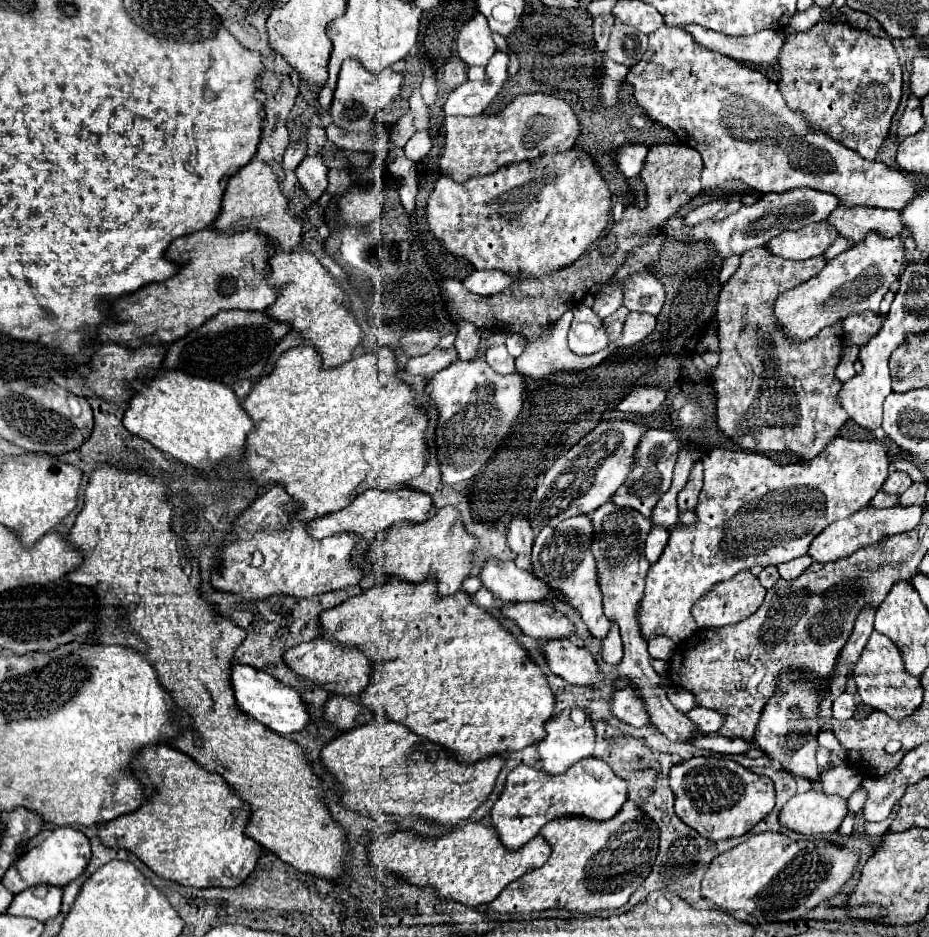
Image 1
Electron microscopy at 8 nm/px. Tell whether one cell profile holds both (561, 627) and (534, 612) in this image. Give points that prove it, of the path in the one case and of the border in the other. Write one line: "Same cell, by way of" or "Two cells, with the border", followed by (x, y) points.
Same cell, by way of (547, 624)

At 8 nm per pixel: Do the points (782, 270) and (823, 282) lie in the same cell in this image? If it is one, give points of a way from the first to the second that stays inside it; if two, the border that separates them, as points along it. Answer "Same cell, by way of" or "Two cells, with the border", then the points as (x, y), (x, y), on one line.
Two cells, with the border (826, 262), (826, 266), (816, 277), (812, 277), (812, 279), (805, 283), (800, 283), (800, 285), (789, 291), (781, 292), (776, 297)

